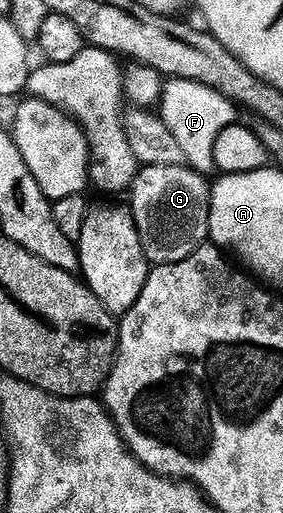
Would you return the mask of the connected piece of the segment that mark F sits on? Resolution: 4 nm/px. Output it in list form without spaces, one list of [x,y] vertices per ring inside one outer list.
[[[166,78],[161,84],[159,114],[171,137],[179,141],[179,149],[183,149],[185,163],[195,171],[209,173],[214,170],[215,137],[228,132],[238,122],[239,111],[230,99],[199,81]]]

